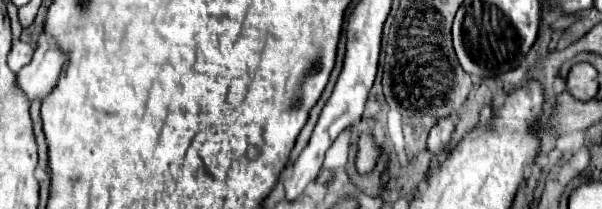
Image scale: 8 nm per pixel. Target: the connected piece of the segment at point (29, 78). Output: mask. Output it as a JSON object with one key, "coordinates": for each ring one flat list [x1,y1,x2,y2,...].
{"coordinates":[[42,32,32,62,16,74,16,86,28,96,30,102,34,102,36,98,44,100,56,86,62,62,64,58,56,42]]}

